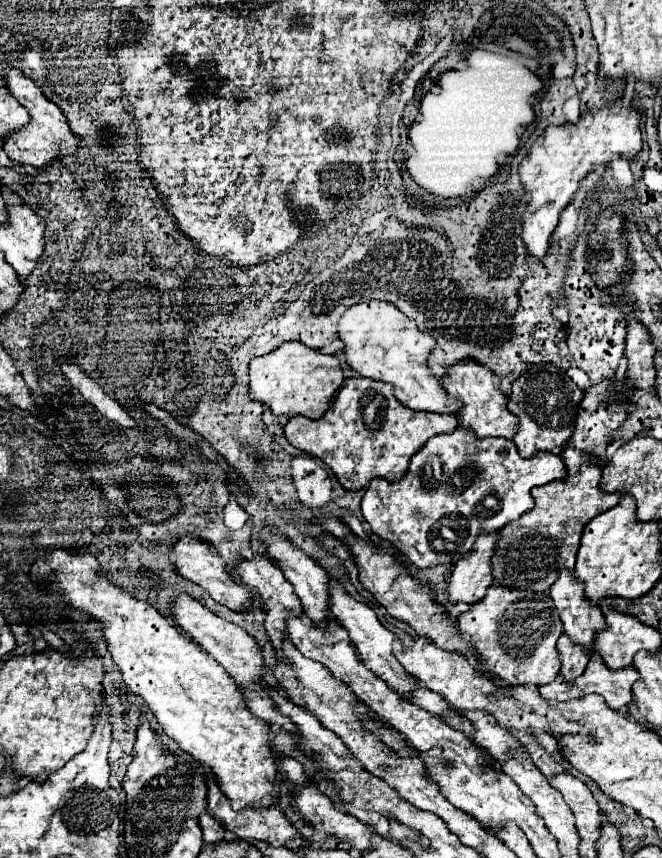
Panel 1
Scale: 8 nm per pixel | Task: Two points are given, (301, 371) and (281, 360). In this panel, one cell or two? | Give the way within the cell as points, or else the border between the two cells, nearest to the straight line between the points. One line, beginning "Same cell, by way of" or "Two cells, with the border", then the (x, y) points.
Same cell, by way of (287, 374)

